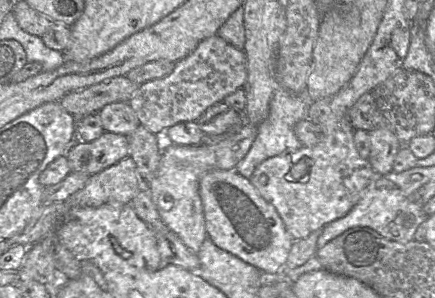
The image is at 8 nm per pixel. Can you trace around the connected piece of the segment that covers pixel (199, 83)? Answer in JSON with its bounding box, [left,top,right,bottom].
[128,34,248,134]

